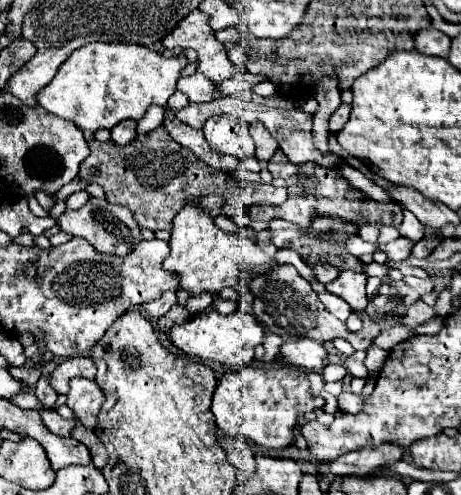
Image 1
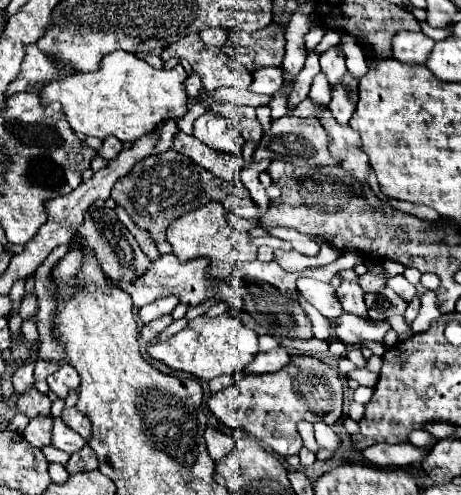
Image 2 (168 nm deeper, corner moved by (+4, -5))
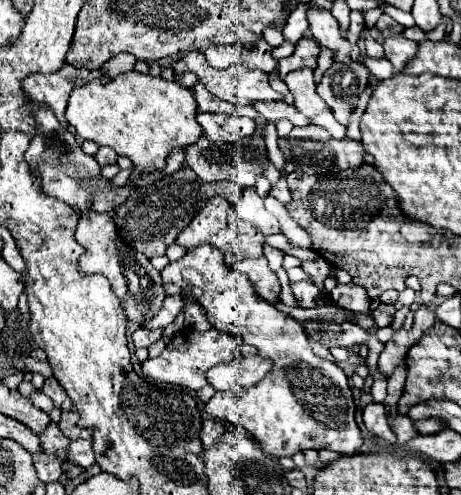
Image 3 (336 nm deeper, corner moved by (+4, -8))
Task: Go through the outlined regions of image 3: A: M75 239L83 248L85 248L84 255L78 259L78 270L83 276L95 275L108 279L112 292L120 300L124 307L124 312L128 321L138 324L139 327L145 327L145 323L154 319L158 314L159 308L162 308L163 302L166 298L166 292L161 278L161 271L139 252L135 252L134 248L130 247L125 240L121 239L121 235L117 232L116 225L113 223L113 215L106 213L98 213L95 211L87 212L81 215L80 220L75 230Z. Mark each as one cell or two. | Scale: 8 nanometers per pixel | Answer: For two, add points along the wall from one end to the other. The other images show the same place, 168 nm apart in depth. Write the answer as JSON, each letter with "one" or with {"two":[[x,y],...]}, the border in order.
{"A":"one"}

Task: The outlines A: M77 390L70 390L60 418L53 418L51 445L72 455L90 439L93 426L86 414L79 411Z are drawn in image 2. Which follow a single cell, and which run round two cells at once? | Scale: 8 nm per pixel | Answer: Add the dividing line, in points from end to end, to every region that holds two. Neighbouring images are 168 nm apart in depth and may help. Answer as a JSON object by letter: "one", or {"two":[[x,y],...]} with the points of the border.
{"A":{"two":[[58,418],[72,429],[86,440]]}}

